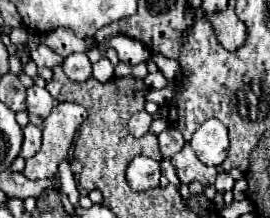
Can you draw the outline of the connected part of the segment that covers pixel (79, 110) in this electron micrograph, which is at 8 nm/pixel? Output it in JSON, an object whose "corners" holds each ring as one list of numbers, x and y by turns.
{"corners":[[61,102,43,120,43,148,25,162,23,174,29,180,51,178,57,166,67,158,75,132,87,118,87,110,73,102]]}

